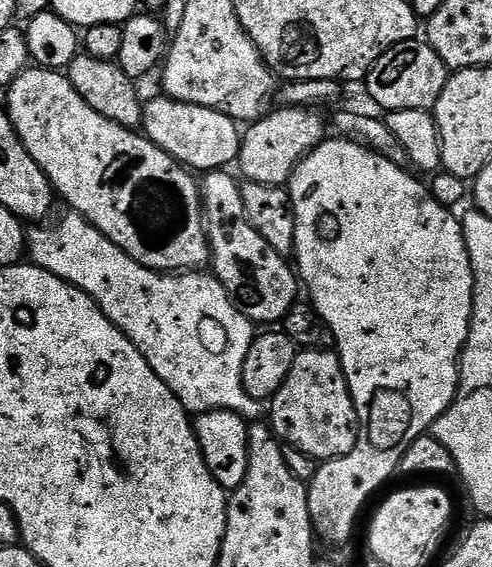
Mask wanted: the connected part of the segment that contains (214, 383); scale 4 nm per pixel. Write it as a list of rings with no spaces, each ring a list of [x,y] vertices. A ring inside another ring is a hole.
[[[67,212],[67,215],[56,226],[47,225],[39,224],[27,230],[26,253],[29,255],[30,261],[34,265],[40,266],[45,272],[49,272],[53,276],[65,280],[71,286],[75,286],[81,292],[89,295],[99,305],[105,317],[139,349],[141,356],[145,356],[149,368],[153,368],[153,372],[157,372],[159,379],[179,397],[179,403],[188,412],[198,416],[207,414],[211,410],[232,410],[234,414],[252,416],[251,414],[255,414],[258,410],[261,410],[260,403],[247,395],[243,387],[243,381],[241,380],[241,372],[245,368],[245,356],[249,356],[249,348],[257,337],[257,330],[253,323],[233,304],[233,300],[227,294],[227,289],[219,283],[218,278],[207,272],[160,272],[145,268],[141,264],[137,264],[137,260],[133,260],[133,256],[129,256],[124,250],[117,248],[117,244],[113,244],[113,240],[109,240],[109,236],[105,236],[97,227],[89,224],[89,220],[85,220],[80,214],[74,212]]]

